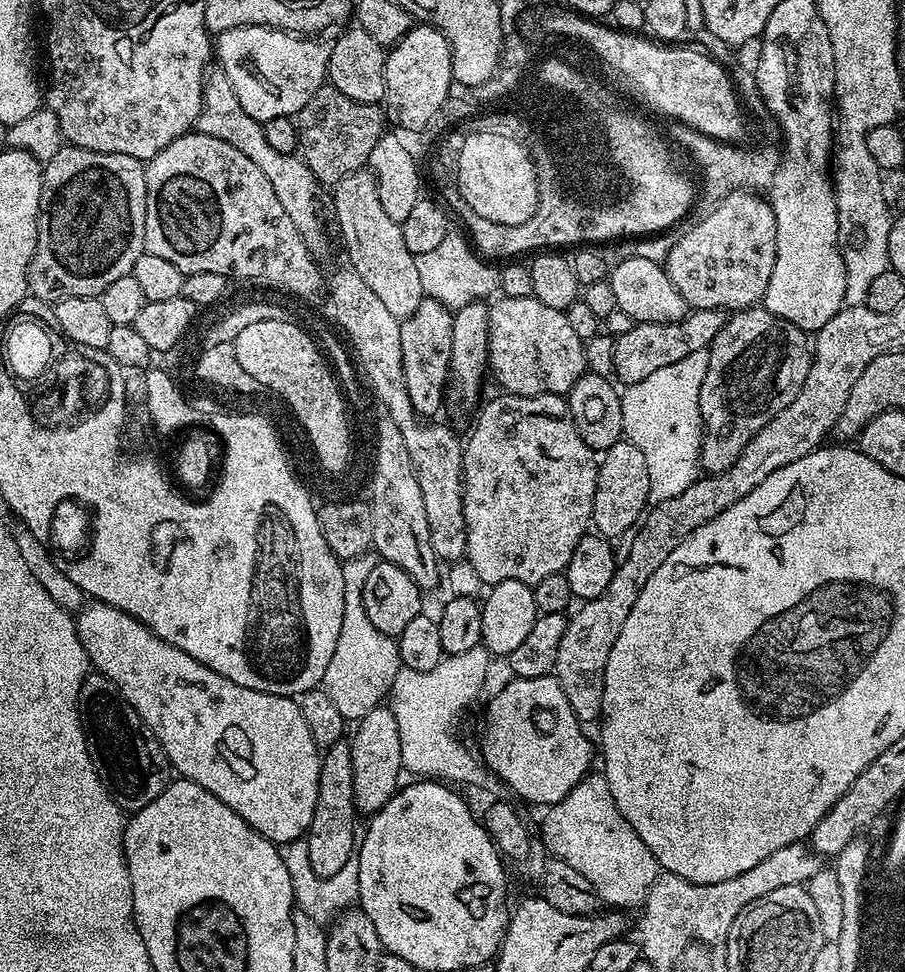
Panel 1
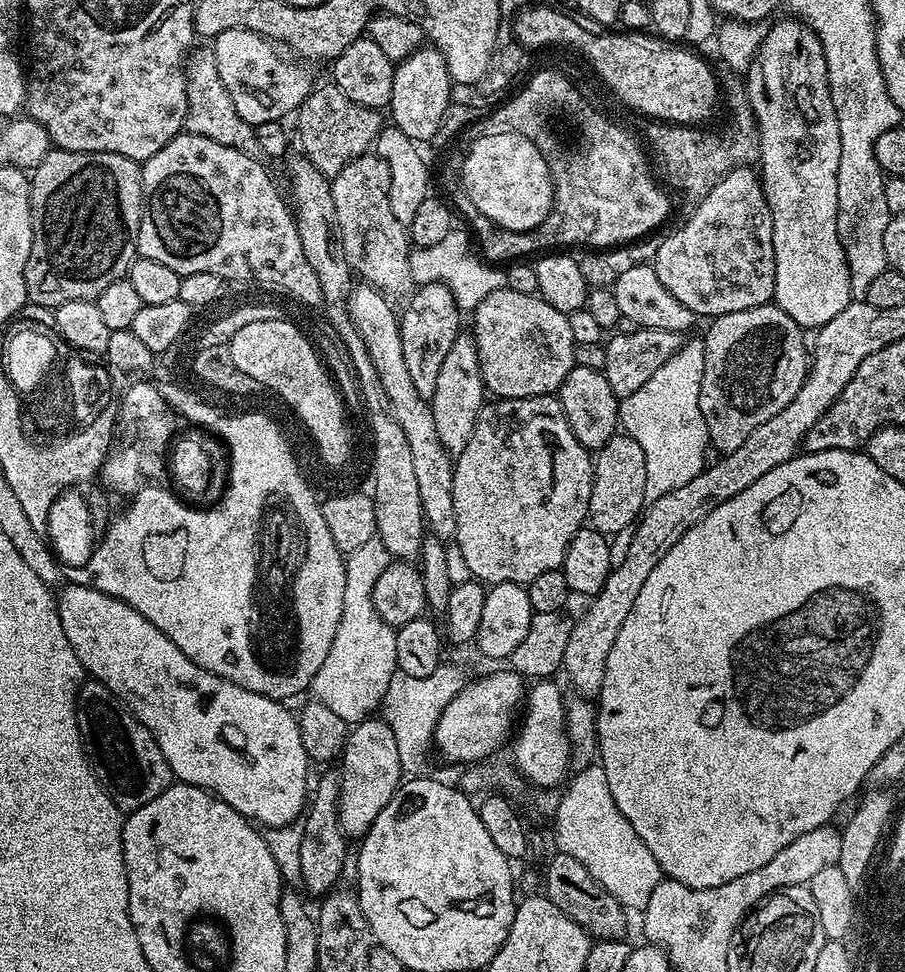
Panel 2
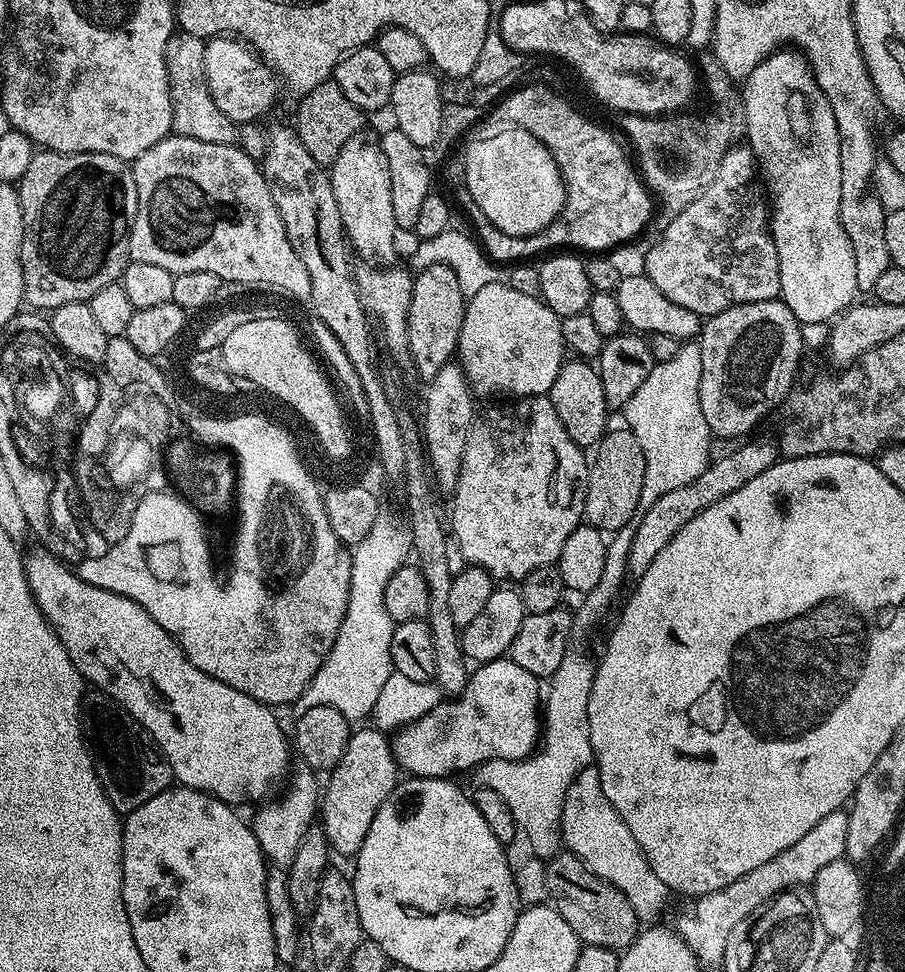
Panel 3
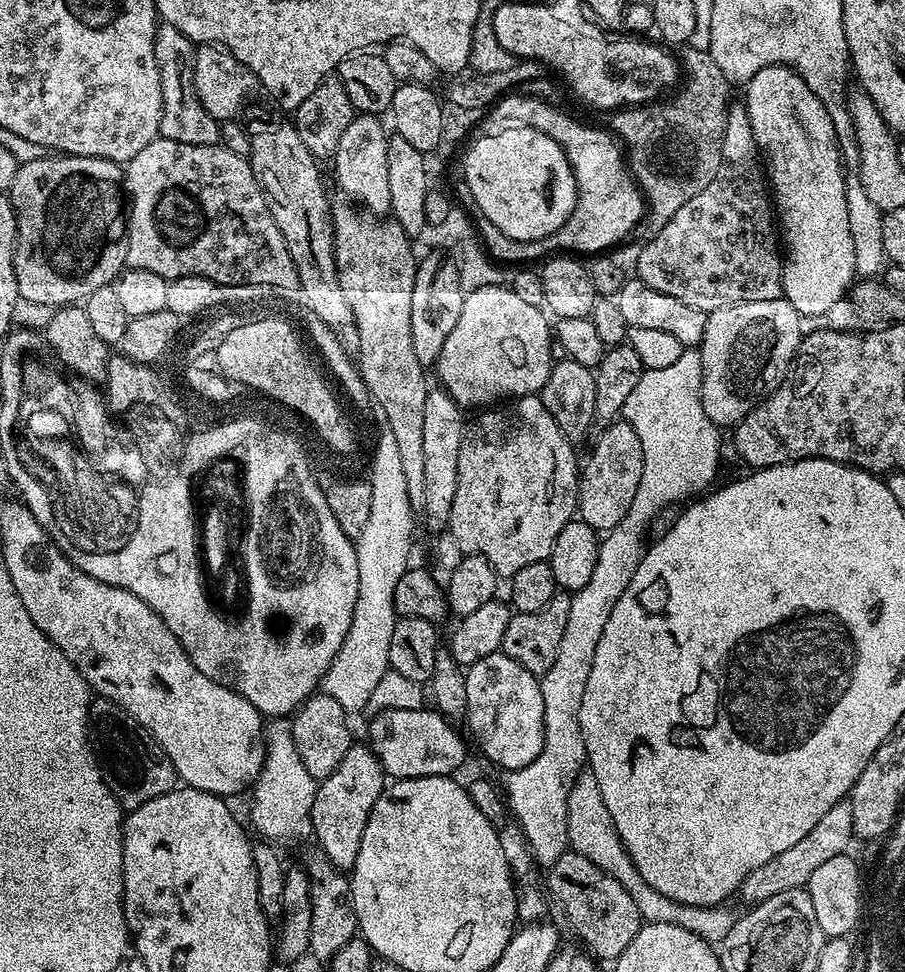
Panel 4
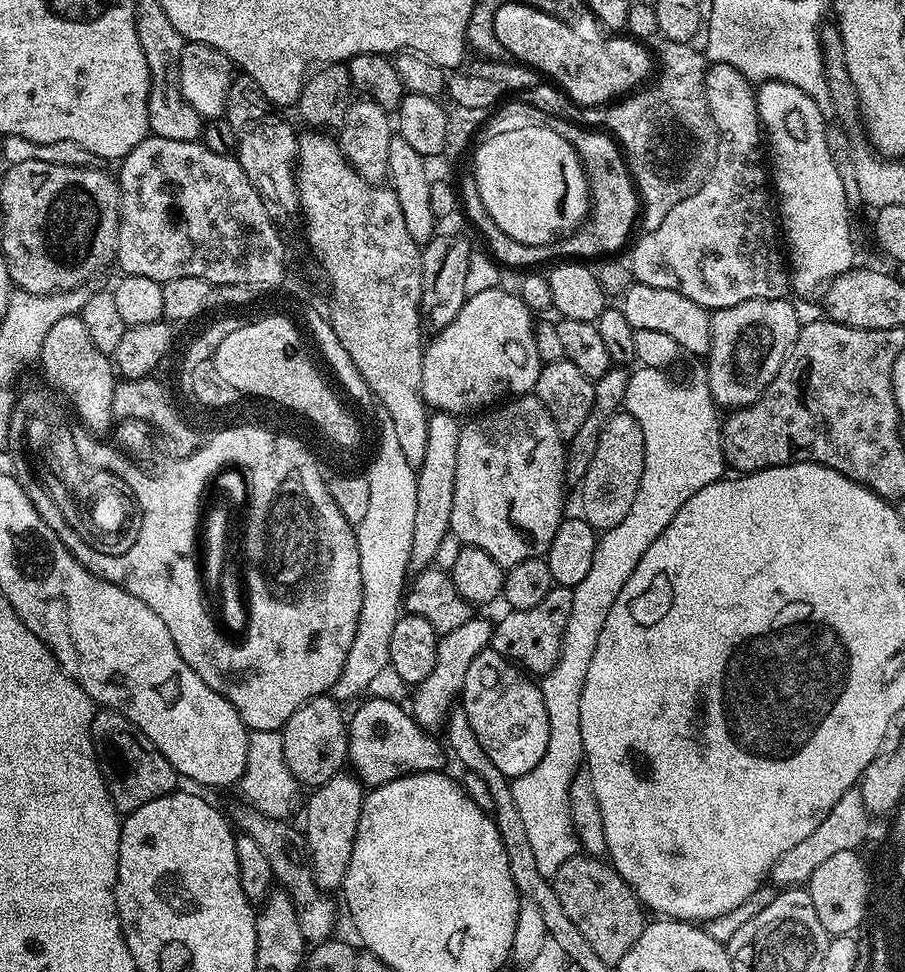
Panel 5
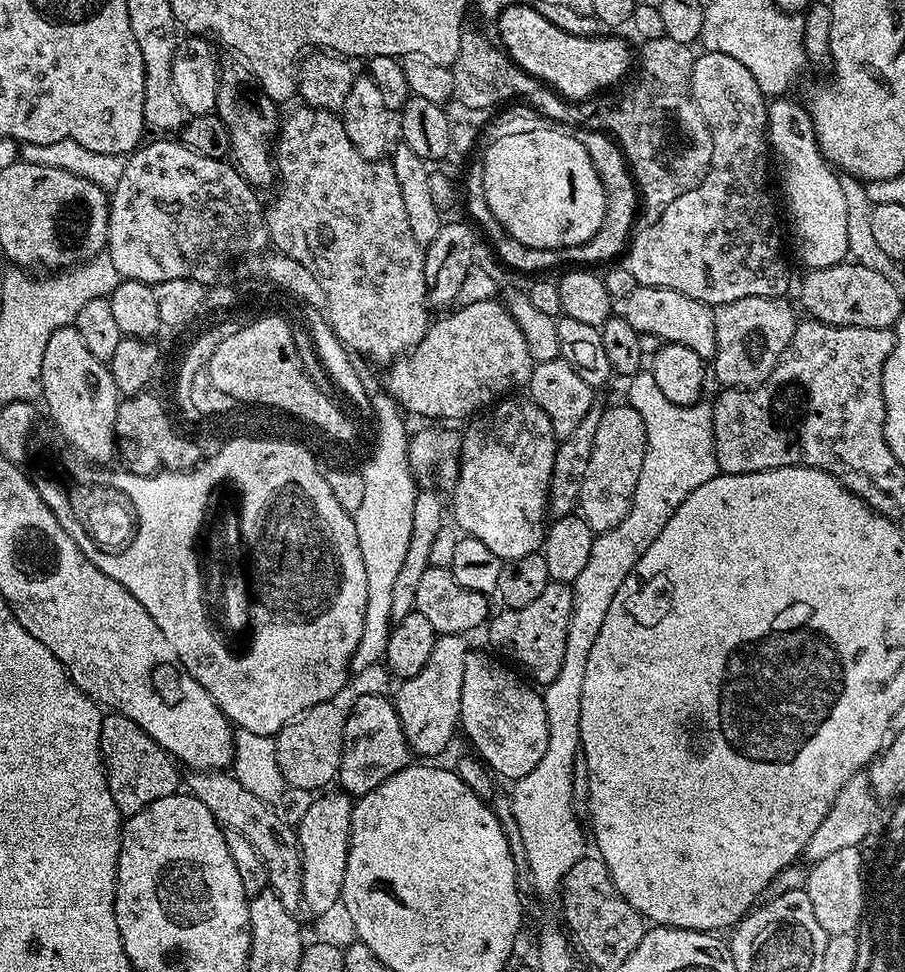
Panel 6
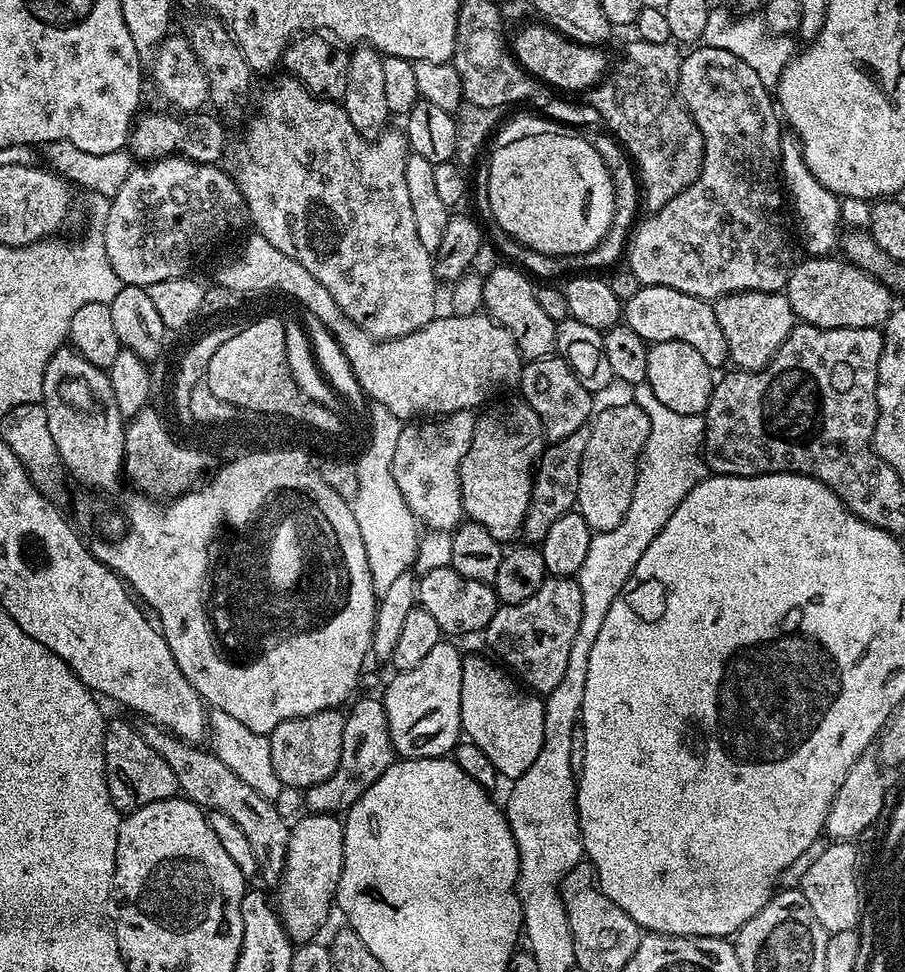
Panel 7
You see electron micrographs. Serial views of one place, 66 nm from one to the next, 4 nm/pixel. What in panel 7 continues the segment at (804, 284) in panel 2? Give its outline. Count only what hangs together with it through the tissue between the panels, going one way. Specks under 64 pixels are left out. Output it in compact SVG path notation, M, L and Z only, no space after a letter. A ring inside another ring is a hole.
M781 135L780 171L786 196L790 201L790 208L792 204L797 218L804 223L804 244L808 247L807 255L809 257L827 257L829 254L835 253L838 248L838 237L842 232L841 201L830 190L826 190L826 186L822 186L818 182L818 178L814 178L814 174L810 174L800 149L800 141L796 139L795 135Z

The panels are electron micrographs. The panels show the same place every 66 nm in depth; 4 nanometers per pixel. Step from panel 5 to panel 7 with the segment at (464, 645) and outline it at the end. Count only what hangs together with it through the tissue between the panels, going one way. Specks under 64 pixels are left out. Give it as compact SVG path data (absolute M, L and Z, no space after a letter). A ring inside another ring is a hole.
M455 643L436 644L418 666L405 672L396 672L393 680L384 688L382 703L390 742L397 757L405 760L444 758L461 739L459 703L465 657L452 644Z

